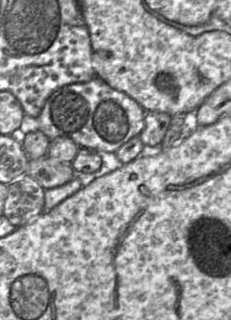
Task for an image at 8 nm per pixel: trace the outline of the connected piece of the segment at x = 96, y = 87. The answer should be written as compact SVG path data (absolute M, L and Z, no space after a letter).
M98 77L89 82L73 83L55 90L34 120L34 128L50 140L71 138L80 148L99 153L116 152L144 128L145 110L127 94L115 90Z

